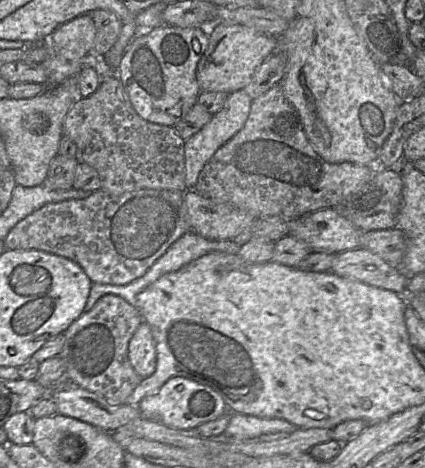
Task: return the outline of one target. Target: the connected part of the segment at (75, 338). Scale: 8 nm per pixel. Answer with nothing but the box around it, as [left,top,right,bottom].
[58,294,143,404]

